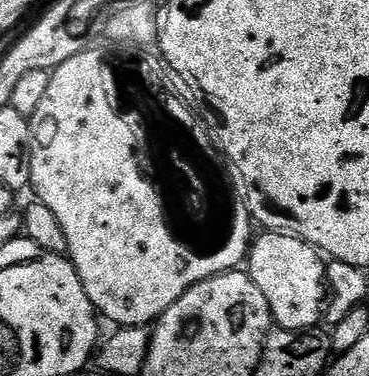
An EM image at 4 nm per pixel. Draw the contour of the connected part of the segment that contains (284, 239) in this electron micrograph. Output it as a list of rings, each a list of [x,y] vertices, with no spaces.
[[[265,232],[265,234],[252,243],[248,251],[249,262],[253,265],[251,277],[263,288],[267,300],[273,309],[274,323],[283,330],[300,330],[309,332],[320,318],[323,318],[323,311],[327,306],[327,262],[320,250],[316,246],[305,241],[296,233],[273,234],[277,232]]]

